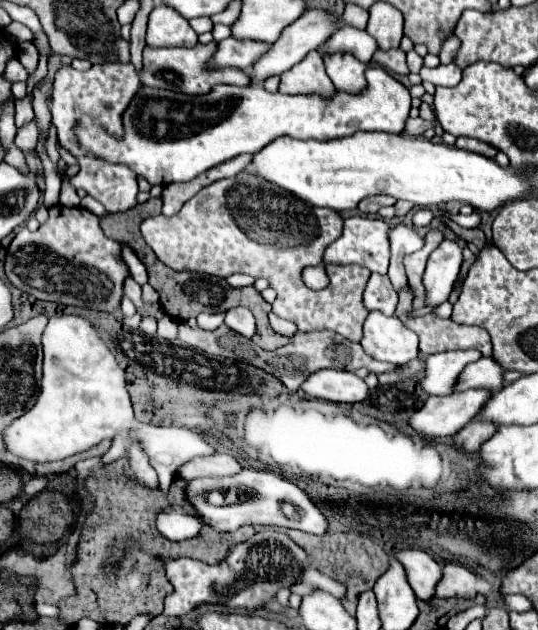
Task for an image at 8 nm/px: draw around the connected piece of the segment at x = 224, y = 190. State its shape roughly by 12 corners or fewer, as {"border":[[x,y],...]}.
{"border":[[253,171],[141,223],[175,271],[249,273],[299,331],[359,341],[369,269],[325,265],[337,211]]}

